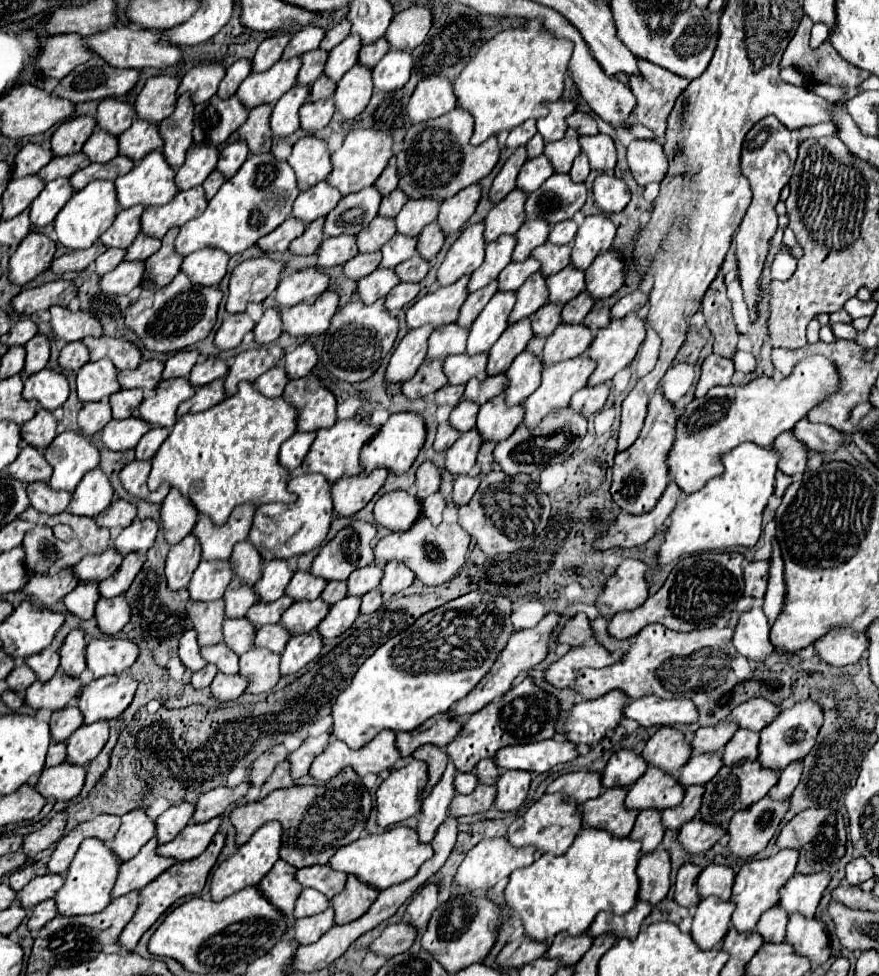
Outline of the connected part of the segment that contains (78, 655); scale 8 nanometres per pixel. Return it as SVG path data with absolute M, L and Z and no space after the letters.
M72 630L60 648L60 666L68 676L80 676L86 670L86 634L84 630Z

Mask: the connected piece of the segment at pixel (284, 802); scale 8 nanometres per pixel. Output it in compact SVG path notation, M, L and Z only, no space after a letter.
M346 768L324 786L290 786L268 794L262 802L236 806L230 822L236 830L236 844L242 846L266 822L280 822L282 846L280 858L296 868L326 864L334 852L360 838L372 810L370 792L362 786L354 770Z

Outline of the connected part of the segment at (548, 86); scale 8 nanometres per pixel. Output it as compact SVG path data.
M540 18L530 20L522 28L508 28L496 34L492 40L488 40L478 54L468 62L468 66L462 70L462 74L454 82L454 92L458 96L458 106L472 112L476 124L474 124L474 136L472 144L482 144L488 136L496 136L502 130L512 130L514 126L520 126L528 118L542 118L548 112L548 104L558 100L564 90L564 78L568 70L568 62L572 56L574 44L566 38L558 38L552 32L548 32Z

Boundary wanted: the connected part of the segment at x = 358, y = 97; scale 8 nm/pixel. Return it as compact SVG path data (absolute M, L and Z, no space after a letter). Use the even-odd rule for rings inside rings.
M364 64L352 66L338 82L334 94L336 112L346 120L356 118L370 102L372 88L372 68L366 68Z

